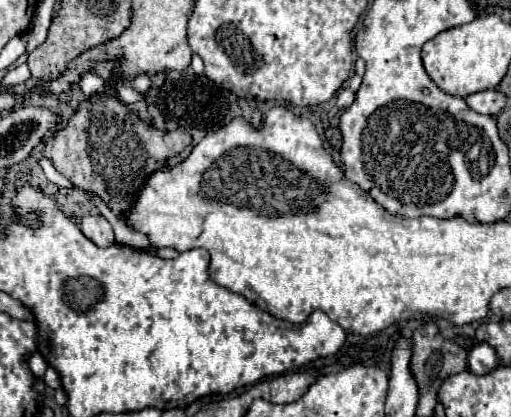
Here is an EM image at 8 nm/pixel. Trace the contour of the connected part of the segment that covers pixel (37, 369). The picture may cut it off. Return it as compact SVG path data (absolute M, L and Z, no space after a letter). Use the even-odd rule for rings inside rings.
M34 352L32 354L32 358L30 358L30 370L38 376L38 378L42 378L44 376L44 372L46 372L46 368L48 368L48 364L44 362L44 358L38 354L38 352Z

